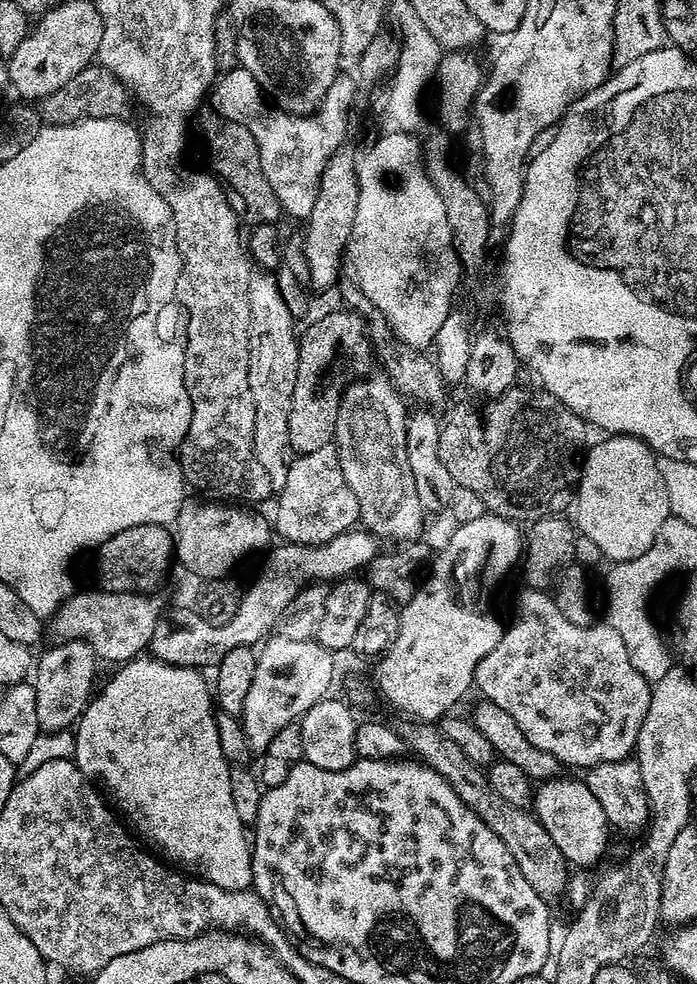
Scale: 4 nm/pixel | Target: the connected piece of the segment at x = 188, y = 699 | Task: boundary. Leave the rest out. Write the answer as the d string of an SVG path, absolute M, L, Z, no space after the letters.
M137 658L129 660L112 676L112 681L104 689L97 691L88 706L81 714L74 728L76 737L76 755L74 763L83 768L84 775L93 781L105 784L114 795L120 799L120 804L136 819L136 824L144 832L152 835L156 844L161 844L176 860L185 864L185 869L191 870L199 879L207 880L208 883L225 888L227 892L243 892L252 888L252 854L250 840L244 837L246 825L238 818L235 809L234 798L231 797L231 774L230 761L223 754L222 742L219 738L219 726L217 713L214 710L214 696L210 691L210 684L203 680L201 673L195 668L179 668L173 664L164 664L155 658Z

